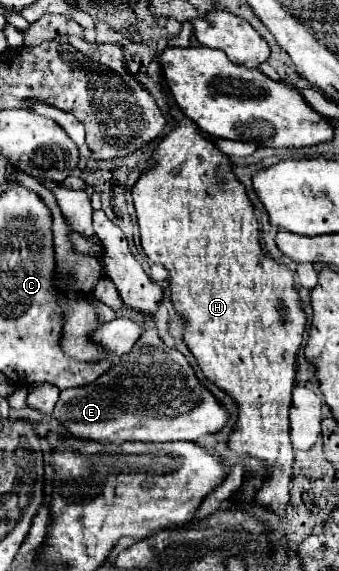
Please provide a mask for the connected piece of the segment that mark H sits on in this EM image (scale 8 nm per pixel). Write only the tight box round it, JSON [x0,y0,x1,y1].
[133,95,307,517]

